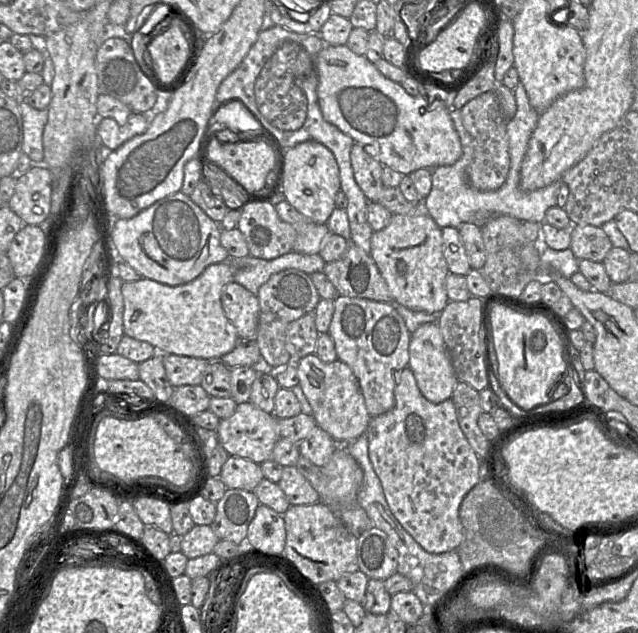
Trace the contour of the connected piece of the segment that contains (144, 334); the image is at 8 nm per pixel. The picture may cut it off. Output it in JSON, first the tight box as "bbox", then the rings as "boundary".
{"bbox":[123,259,239,361],"boundary":[[[228,259],[209,265],[196,279],[179,286],[165,285],[148,278],[123,282],[124,335],[148,342],[160,354],[219,361],[234,349],[239,338],[221,305],[223,288],[233,281],[234,267]]]}

